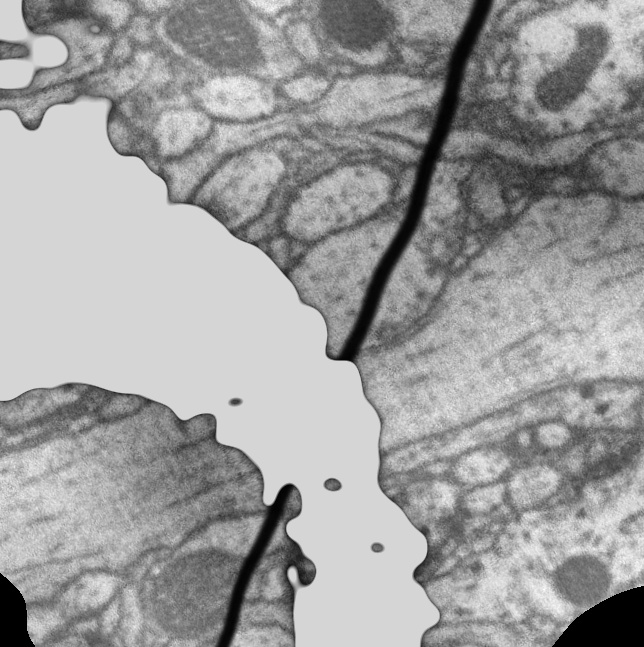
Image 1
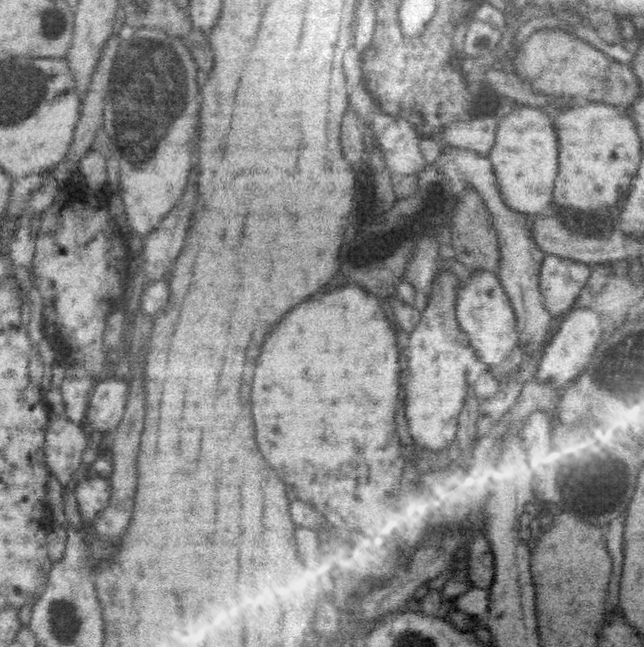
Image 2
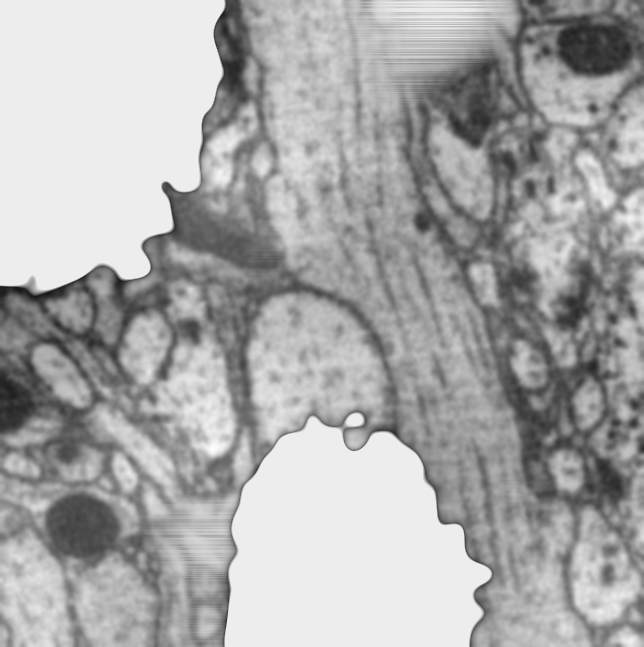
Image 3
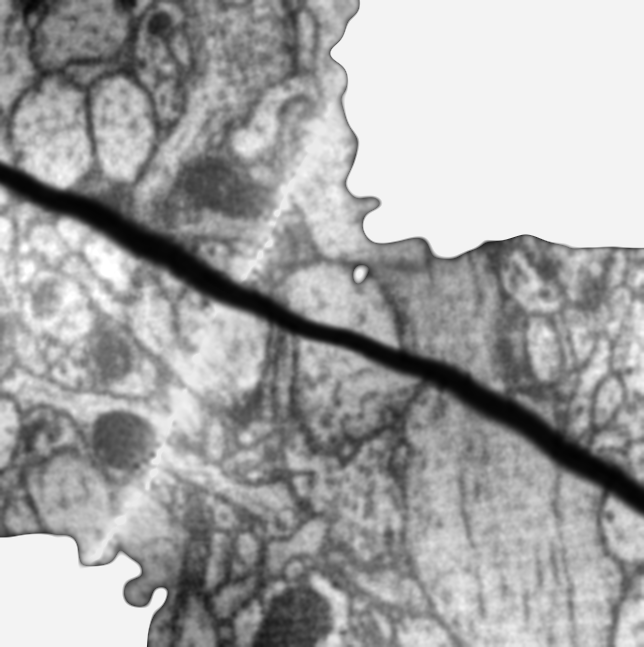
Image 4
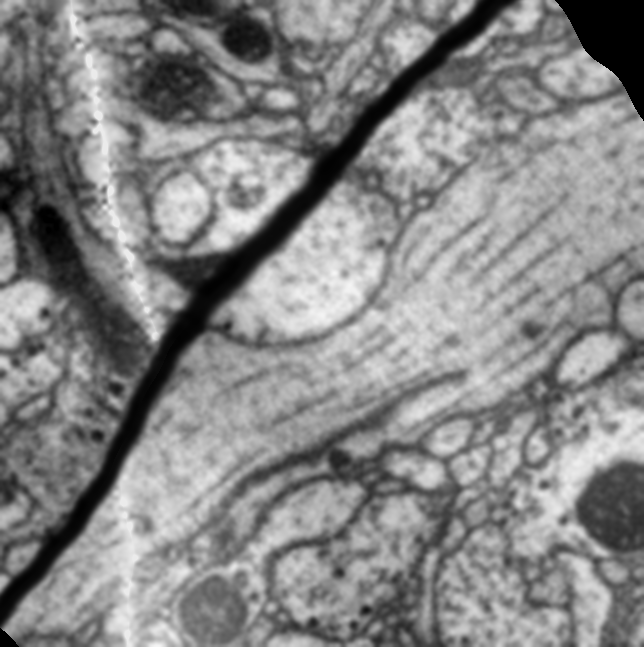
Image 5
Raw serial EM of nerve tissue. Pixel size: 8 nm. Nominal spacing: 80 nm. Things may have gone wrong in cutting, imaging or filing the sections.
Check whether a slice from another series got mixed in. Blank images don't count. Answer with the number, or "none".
none

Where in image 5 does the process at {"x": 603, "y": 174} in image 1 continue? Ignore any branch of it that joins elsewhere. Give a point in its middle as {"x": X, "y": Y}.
{"x": 596, "y": 68}

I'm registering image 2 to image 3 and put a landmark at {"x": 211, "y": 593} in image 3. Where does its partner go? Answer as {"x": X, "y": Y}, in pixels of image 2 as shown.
{"x": 476, "y": 570}

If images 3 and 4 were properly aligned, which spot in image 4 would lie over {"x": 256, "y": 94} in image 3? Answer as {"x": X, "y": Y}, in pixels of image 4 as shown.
{"x": 305, "y": 46}

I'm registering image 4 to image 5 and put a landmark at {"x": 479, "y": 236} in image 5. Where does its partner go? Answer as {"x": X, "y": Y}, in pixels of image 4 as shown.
{"x": 468, "y": 458}

